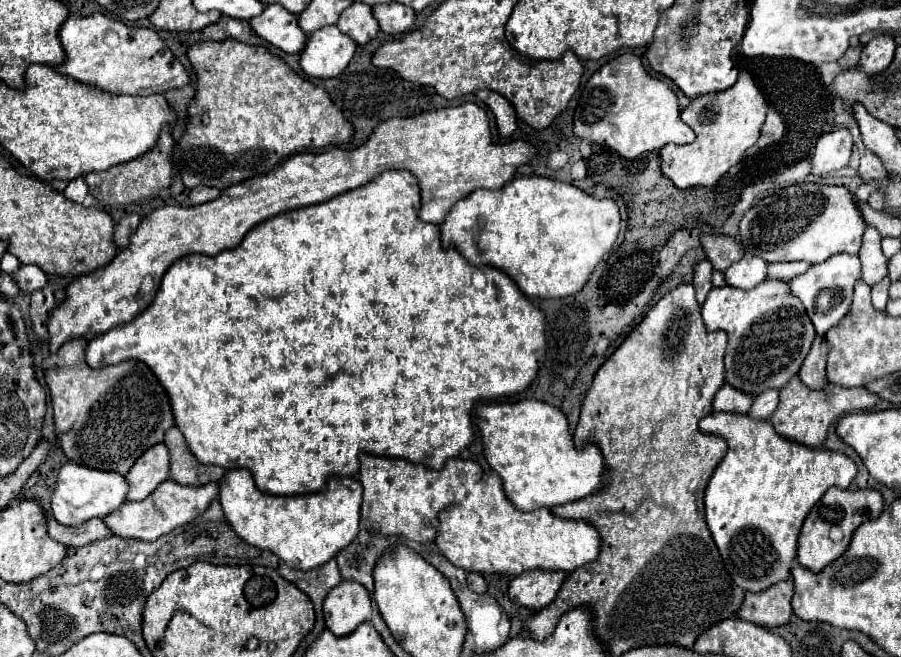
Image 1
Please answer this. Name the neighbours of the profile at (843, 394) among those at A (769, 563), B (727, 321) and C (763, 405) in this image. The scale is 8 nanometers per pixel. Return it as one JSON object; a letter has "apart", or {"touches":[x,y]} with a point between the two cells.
{"A":{"touches":[790,438]},"B":{"touches":[788,381]},"C":{"touches":[778,403]}}

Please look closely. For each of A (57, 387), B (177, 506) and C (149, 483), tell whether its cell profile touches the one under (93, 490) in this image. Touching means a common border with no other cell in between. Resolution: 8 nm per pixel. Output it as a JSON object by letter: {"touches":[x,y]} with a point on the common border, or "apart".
{"A":{"touches":[97,468]},"B":{"touches":[115,510]},"C":{"touches":[128,487]}}

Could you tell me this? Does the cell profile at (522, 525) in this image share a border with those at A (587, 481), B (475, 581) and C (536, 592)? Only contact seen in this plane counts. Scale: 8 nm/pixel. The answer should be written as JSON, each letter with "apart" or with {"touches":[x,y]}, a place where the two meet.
{"A":{"touches":[512,502]},"B":{"touches":[476,572]},"C":{"touches":[538,569]}}

